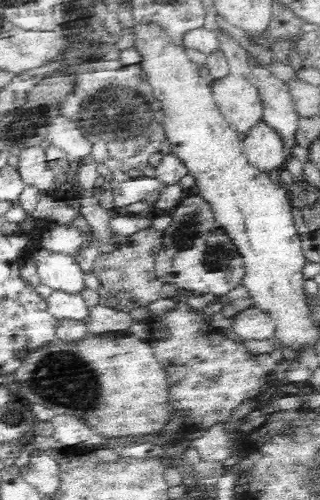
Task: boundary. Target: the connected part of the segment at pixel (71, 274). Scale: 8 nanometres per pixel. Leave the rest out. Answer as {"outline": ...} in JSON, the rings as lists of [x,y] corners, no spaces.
{"outline":[[[40,247],[33,255],[41,283],[48,285],[54,292],[82,296],[82,291],[87,287],[85,272],[76,260]]]}

